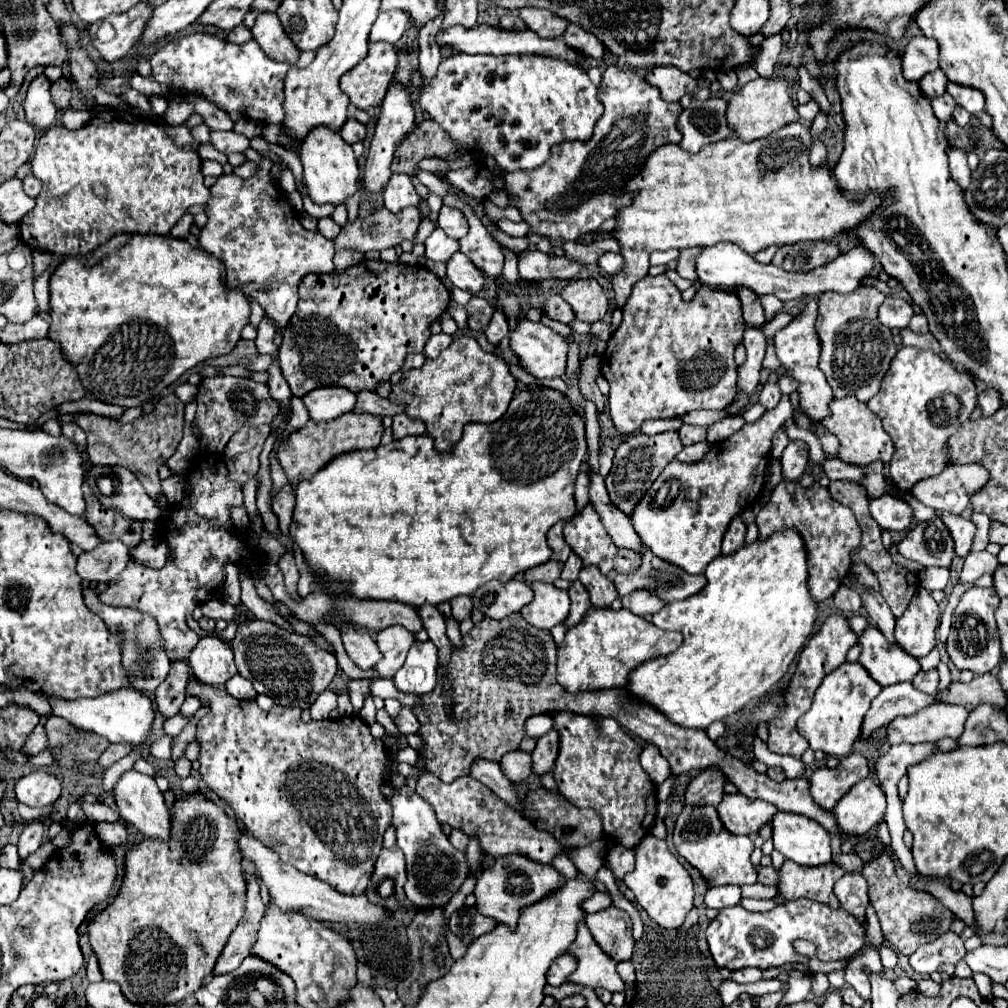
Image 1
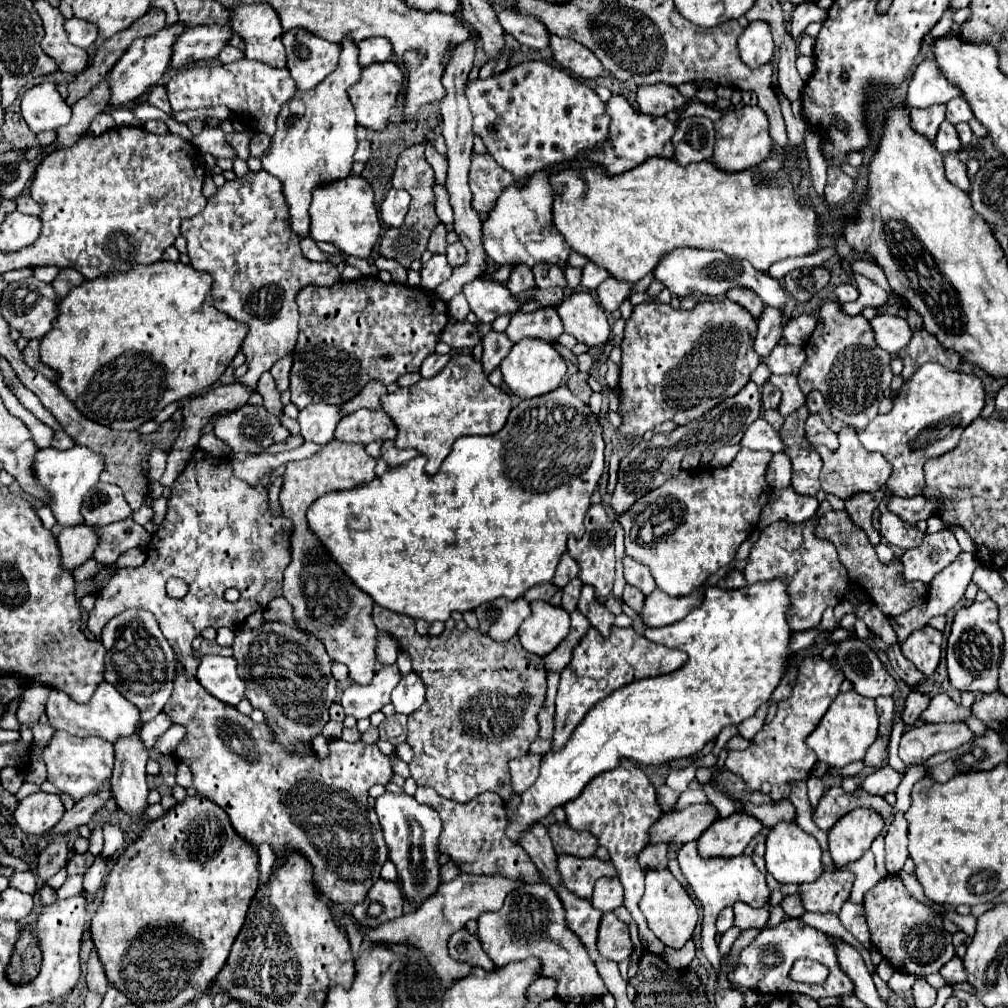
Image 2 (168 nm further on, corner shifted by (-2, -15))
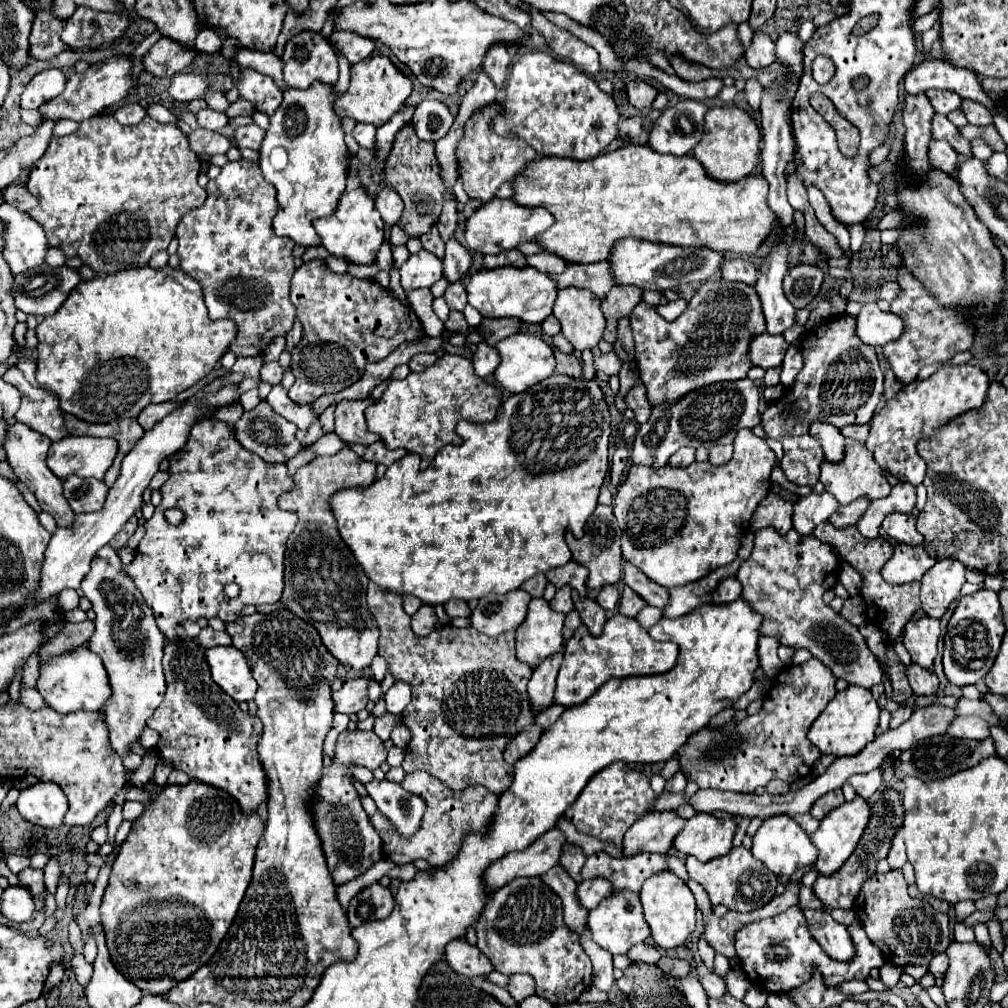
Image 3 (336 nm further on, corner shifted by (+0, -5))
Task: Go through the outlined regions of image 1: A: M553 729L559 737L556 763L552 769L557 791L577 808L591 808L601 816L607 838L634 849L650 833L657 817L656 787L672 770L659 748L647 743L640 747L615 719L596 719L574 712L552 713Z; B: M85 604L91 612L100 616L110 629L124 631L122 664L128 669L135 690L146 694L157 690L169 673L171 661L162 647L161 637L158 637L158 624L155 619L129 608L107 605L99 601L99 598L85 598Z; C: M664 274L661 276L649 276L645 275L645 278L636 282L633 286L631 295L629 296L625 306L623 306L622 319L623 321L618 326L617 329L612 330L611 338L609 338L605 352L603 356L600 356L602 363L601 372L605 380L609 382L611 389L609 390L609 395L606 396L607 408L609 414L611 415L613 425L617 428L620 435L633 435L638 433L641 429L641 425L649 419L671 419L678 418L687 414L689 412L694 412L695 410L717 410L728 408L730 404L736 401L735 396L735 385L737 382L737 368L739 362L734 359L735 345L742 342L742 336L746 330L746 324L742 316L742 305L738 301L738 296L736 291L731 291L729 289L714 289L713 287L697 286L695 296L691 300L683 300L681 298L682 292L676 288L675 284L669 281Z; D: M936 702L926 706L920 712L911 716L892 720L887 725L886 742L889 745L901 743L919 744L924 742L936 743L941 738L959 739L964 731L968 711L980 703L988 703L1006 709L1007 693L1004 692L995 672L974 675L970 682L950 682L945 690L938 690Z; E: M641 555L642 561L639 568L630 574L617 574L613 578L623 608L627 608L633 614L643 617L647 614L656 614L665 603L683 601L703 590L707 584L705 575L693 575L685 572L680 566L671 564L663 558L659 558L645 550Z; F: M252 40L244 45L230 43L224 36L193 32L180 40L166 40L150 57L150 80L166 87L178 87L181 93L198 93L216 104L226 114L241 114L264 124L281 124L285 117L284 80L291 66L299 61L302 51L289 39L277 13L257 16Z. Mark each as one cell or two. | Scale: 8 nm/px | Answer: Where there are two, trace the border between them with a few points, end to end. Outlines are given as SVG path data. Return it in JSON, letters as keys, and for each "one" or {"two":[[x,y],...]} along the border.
{"A":{"two":[[642,748],[639,755],[640,765],[656,786]]},"B":"one","C":"one","D":{"two":[[936,702],[957,704],[967,711]]},"E":{"two":[[620,597],[637,589],[645,589],[652,591],[664,603]]},"F":{"two":[[252,39],[271,59],[291,65]]}}

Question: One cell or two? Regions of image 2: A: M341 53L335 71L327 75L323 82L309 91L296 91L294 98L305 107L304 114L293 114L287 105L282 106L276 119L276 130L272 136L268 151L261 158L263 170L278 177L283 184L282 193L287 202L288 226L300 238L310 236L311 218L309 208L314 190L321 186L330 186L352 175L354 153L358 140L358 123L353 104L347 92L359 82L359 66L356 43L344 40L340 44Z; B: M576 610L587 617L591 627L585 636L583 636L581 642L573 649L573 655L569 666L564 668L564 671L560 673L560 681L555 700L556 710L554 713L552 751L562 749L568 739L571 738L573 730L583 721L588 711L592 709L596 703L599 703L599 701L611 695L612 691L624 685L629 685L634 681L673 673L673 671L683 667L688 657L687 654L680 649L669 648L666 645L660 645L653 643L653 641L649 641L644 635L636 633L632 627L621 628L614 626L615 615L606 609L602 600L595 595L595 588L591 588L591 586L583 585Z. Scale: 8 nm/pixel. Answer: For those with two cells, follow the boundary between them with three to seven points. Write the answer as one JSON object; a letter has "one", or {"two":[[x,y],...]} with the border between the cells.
{"A":"one","B":{"two":[[614,626],[609,631],[607,637],[604,637],[594,627],[591,627]]}}

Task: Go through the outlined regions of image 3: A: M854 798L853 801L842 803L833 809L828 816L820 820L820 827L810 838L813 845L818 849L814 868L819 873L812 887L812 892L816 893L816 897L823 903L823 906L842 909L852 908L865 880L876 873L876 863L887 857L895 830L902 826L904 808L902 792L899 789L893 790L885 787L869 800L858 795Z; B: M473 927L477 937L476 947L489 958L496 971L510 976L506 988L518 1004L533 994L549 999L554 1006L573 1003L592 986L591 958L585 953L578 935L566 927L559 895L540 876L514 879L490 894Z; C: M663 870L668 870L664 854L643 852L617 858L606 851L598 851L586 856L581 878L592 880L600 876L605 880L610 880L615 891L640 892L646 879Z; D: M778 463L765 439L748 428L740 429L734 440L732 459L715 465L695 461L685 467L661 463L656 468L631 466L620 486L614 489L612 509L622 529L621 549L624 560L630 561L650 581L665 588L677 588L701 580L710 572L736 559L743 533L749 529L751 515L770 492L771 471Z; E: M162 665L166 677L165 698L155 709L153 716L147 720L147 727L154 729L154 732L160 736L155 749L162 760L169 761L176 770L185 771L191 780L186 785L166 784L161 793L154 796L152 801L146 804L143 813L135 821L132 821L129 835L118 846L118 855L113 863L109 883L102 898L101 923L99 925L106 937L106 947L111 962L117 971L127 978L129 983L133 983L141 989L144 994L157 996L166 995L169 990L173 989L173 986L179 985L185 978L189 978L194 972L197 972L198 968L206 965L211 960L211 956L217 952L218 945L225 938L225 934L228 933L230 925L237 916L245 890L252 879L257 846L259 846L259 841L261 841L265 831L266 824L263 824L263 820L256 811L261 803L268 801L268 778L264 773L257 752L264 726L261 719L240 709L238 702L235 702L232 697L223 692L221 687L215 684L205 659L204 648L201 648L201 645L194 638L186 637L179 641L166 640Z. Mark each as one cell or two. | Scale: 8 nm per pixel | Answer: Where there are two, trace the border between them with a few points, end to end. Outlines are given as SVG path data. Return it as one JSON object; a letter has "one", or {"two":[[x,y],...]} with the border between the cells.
{"A":{"two":[[868,800],[870,816],[856,847],[836,870],[830,874],[819,874]]},"B":{"two":[[509,975],[516,972],[527,973],[533,979],[536,993]]},"C":"one","D":"one","E":{"two":[[191,780],[194,778],[221,788],[234,799],[245,814],[255,812]]}}

